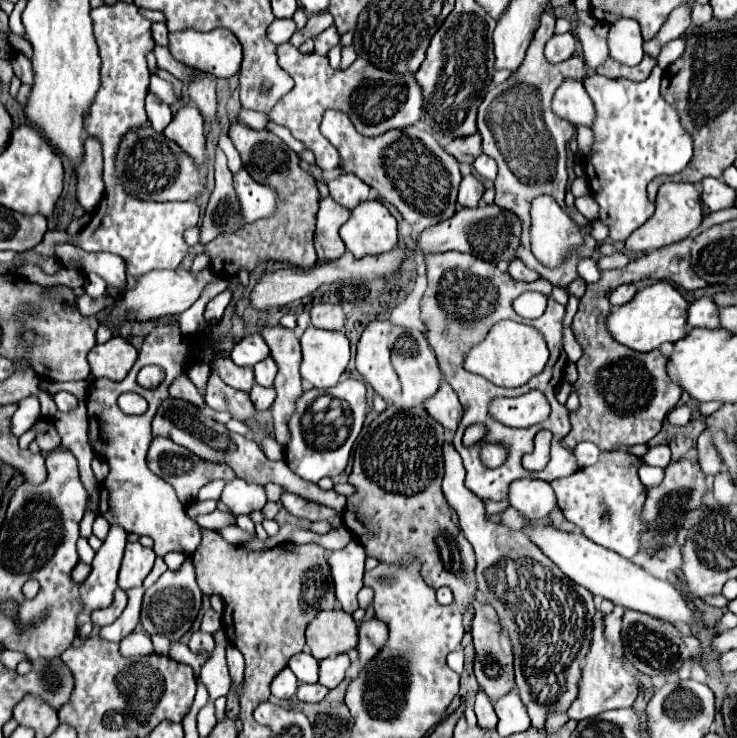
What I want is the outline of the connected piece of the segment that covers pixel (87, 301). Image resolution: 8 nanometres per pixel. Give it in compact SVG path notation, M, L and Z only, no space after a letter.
M108 287L106 288L106 294L100 298L100 300L92 300L88 294L82 294L82 296L78 296L78 300L76 300L76 304L78 304L78 310L84 314L84 316L94 316L94 314L98 314L102 308L106 308L110 302L114 302L116 300L116 296L108 296Z

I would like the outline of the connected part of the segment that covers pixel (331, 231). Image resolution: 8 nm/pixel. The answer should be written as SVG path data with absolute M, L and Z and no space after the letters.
M326 196L320 200L318 224L316 224L316 234L314 234L318 264L336 260L344 254L346 246L342 238L338 236L338 228L348 220L348 216L350 216L350 210L336 204L332 196Z

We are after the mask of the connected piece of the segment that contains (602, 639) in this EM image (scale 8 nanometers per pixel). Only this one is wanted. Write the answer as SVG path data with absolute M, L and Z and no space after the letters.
M600 626L592 632L592 650L586 658L586 664L582 668L582 684L578 698L568 708L568 716L572 720L584 720L597 716L604 710L616 710L616 708L632 708L636 696L640 692L638 678L624 668L624 658L616 654L614 644L608 640L604 630Z

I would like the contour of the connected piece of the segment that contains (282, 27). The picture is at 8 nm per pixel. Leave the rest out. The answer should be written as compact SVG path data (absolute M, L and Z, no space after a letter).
M284 18L284 20L274 20L268 28L268 38L274 44L284 44L290 40L290 36L296 32L296 22L292 18Z

